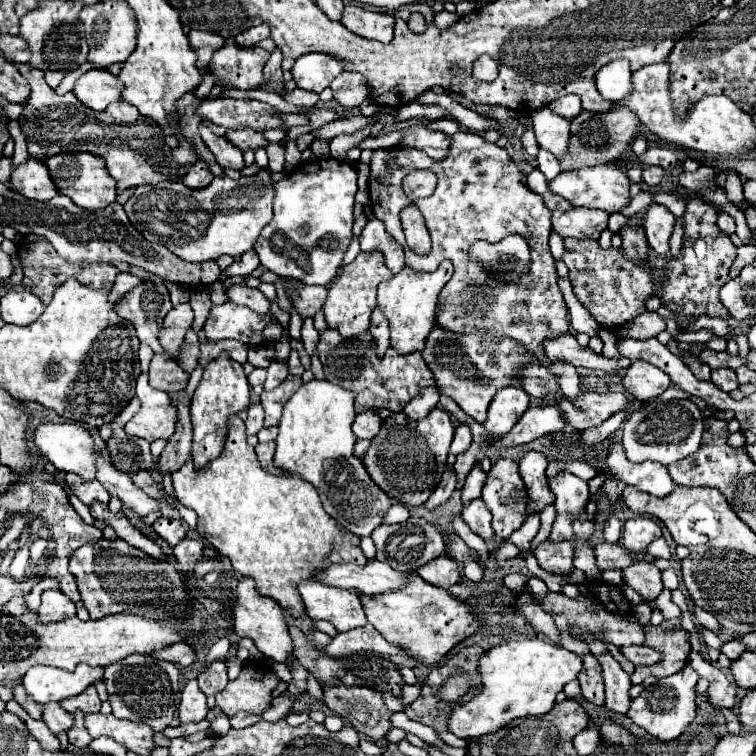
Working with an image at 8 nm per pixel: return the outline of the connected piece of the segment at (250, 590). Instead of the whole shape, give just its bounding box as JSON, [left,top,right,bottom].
[232,577,292,661]

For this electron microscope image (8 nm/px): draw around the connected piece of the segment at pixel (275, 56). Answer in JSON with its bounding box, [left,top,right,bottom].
[264,47,282,79]

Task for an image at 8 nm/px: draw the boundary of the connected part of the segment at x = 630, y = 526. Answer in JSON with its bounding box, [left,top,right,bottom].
[622,517,662,555]

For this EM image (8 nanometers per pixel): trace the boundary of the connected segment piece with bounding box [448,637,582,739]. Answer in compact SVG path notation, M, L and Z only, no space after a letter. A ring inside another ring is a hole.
M536 637L508 641L488 649L480 657L478 667L482 673L482 691L468 703L456 705L448 719L448 729L462 739L488 735L518 717L548 713L564 685L578 677L582 657L562 645Z

